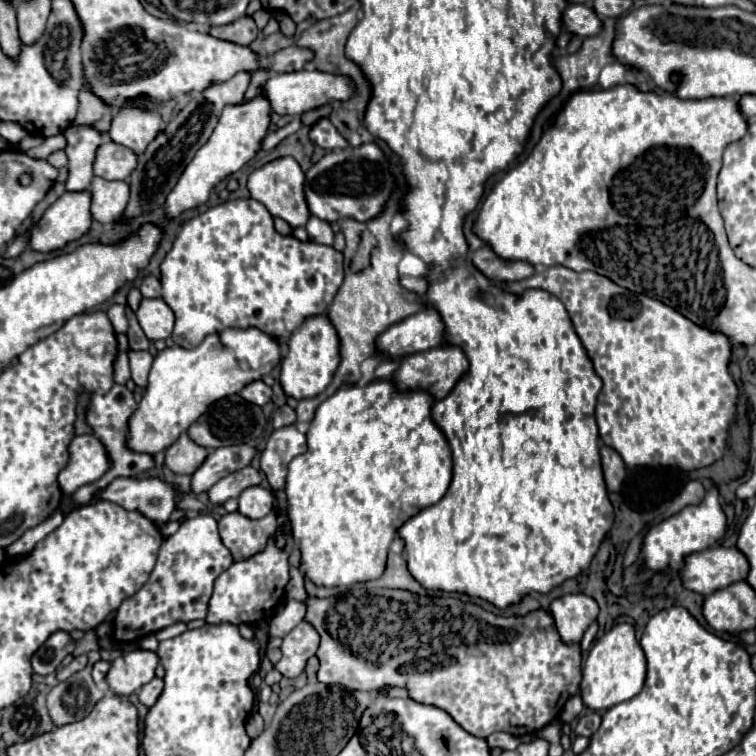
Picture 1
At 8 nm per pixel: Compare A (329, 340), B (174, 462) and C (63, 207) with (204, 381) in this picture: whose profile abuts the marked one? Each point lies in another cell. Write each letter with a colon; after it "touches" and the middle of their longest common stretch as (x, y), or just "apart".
A: touches (283, 355)
B: touches (176, 440)
C: apart

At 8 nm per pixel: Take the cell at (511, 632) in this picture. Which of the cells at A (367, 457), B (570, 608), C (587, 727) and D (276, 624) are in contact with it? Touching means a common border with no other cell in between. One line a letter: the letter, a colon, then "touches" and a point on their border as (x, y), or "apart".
A: touches (352, 585)
B: touches (559, 633)
C: apart
D: touches (300, 600)

